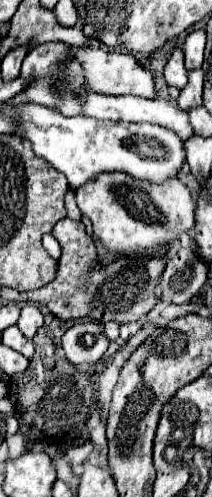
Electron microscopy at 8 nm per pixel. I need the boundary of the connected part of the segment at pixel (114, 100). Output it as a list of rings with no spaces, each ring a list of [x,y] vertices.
[[[90,93],[88,101],[82,105],[82,113],[88,117],[96,119],[108,119],[108,121],[136,121],[136,123],[154,123],[162,125],[170,131],[174,131],[182,141],[190,139],[194,135],[194,129],[190,127],[190,121],[186,119],[186,111],[182,111],[176,103],[166,101],[166,99],[144,99],[144,97],[134,97],[134,95],[98,95]]]

